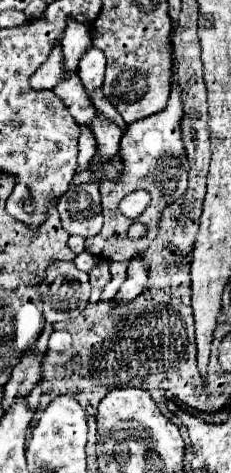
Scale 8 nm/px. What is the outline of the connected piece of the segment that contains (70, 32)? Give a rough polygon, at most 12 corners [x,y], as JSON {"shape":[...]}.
{"shape":[[67,19],[61,39],[67,73],[91,47],[89,27]]}

